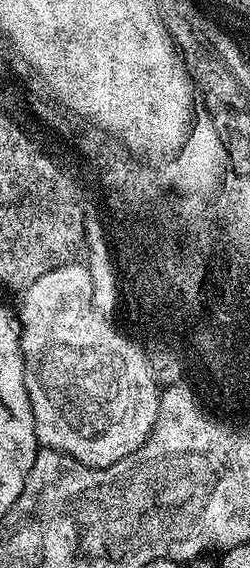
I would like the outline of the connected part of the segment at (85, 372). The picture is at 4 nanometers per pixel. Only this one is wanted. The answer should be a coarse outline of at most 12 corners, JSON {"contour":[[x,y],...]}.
{"contour":[[76,260],[22,291],[40,447],[109,468],[147,442],[146,349]]}

